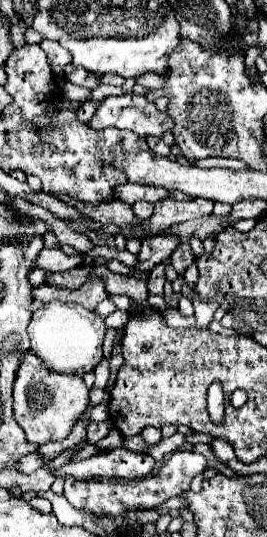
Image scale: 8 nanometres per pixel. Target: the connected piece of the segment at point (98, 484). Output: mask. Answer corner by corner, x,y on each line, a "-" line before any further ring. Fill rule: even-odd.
177,450
171,454
167,462
163,462
157,474
145,476
141,480
113,482
113,480
77,480
65,478
65,498
71,506
91,512
95,516
123,516
129,510
149,510
161,506
165,500
173,496
181,496
189,490
191,480
197,474
203,474
207,468
207,460
193,450

